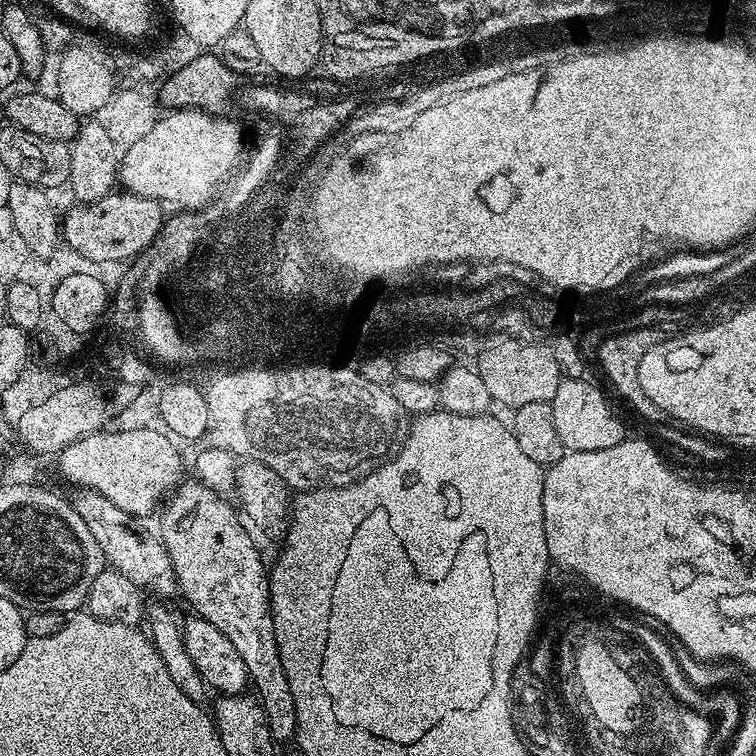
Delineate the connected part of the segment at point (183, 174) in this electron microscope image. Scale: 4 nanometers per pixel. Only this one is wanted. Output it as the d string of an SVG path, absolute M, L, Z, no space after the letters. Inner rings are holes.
M177 108L163 113L155 122L154 130L126 150L120 163L118 173L119 183L123 191L133 192L136 196L159 200L165 205L177 204L177 209L201 209L217 195L216 183L237 167L236 159L240 156L240 147L244 144L244 136L234 121L228 120L227 115L212 115L194 108Z

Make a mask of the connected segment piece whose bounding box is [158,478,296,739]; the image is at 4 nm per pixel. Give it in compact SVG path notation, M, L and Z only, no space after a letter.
M199 478L191 479L185 479L177 484L175 492L163 501L162 511L159 513L161 516L158 539L169 552L170 562L173 563L174 574L177 576L179 595L181 597L184 595L185 602L192 607L191 611L195 615L210 622L210 626L218 626L218 630L222 630L222 634L230 638L234 650L238 650L238 658L246 662L251 687L253 689L256 687L254 692L259 704L264 707L272 738L293 737L296 730L294 694L290 694L290 682L286 678L286 670L282 666L282 658L274 634L272 595L268 589L269 573L266 571L266 564L264 568L264 560L260 557L255 542L252 541L253 533L246 527L237 509L233 505L232 509L220 497L223 495L217 489L211 488Z

